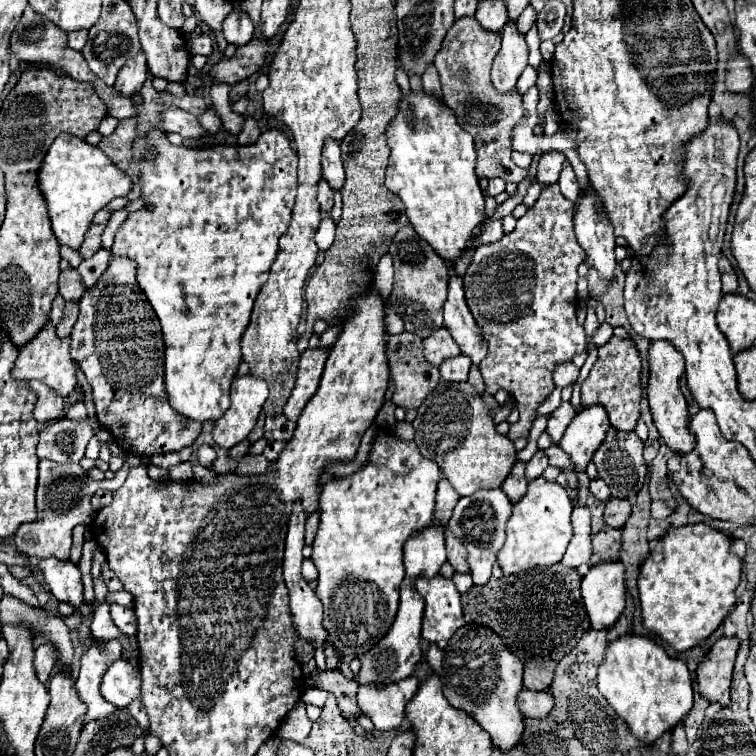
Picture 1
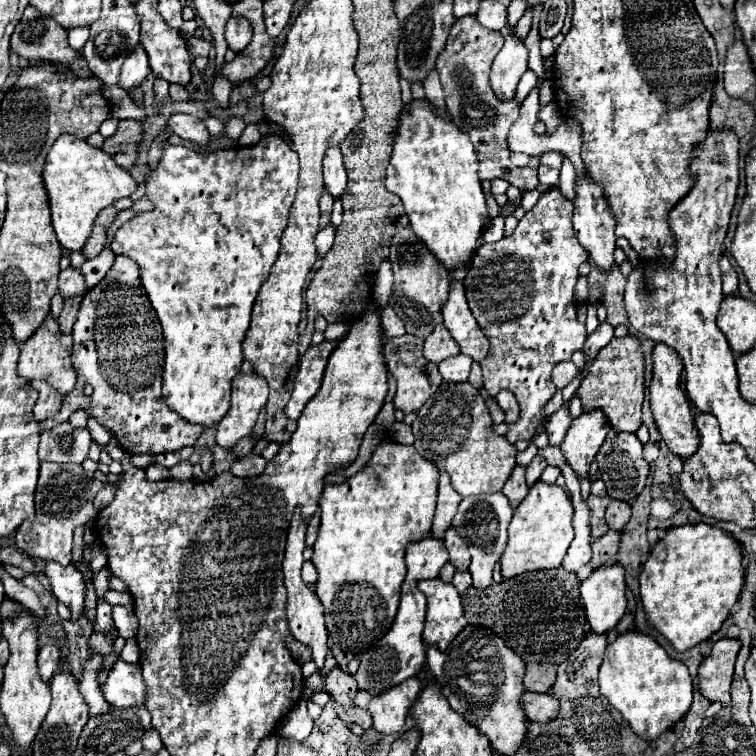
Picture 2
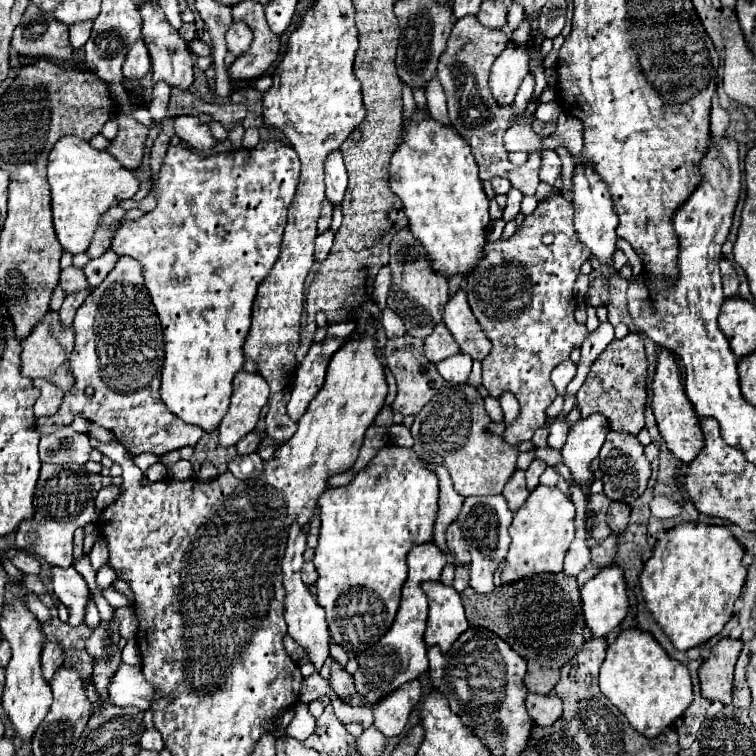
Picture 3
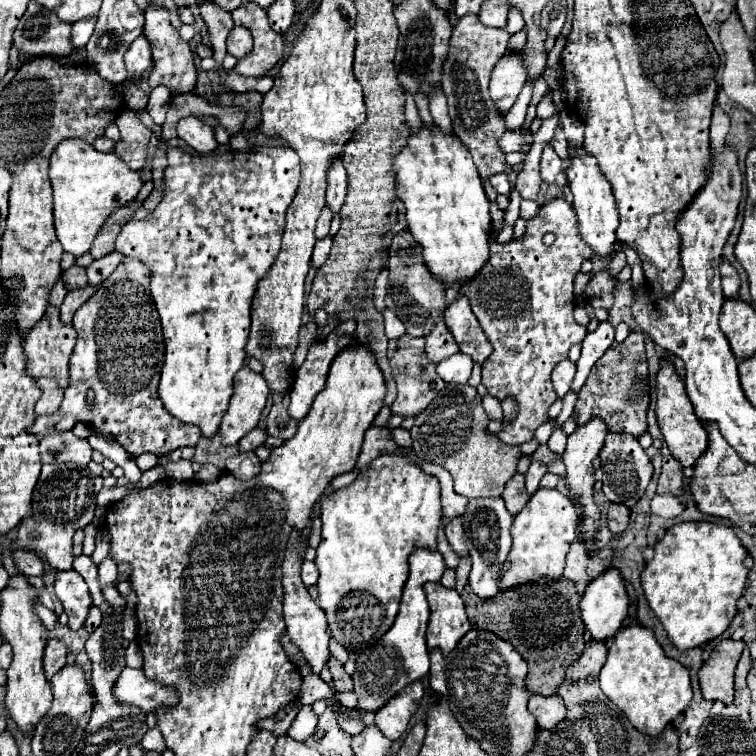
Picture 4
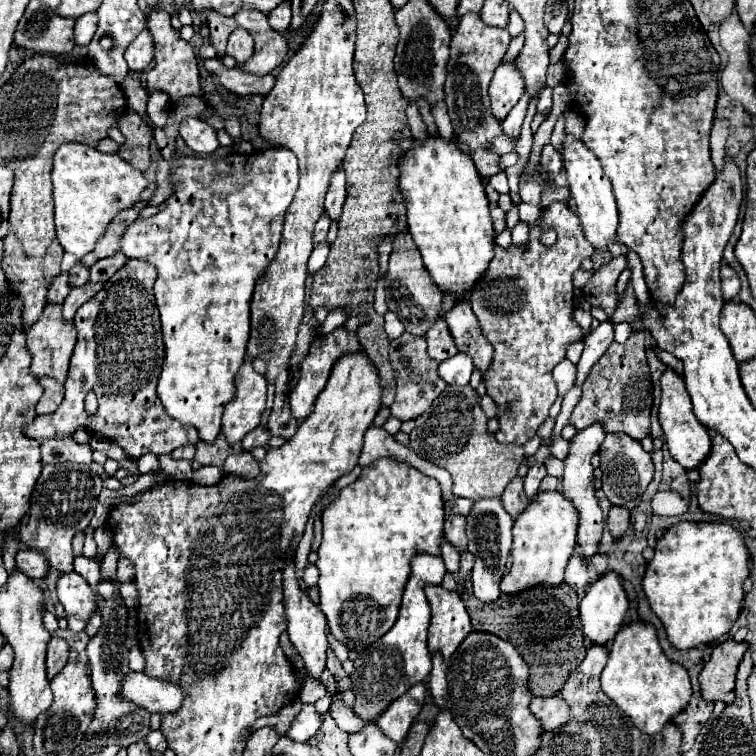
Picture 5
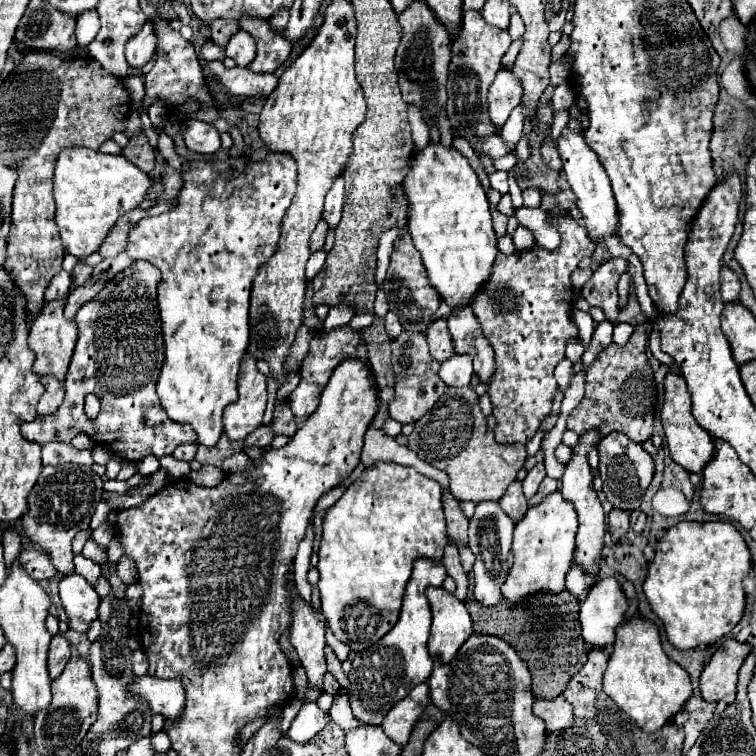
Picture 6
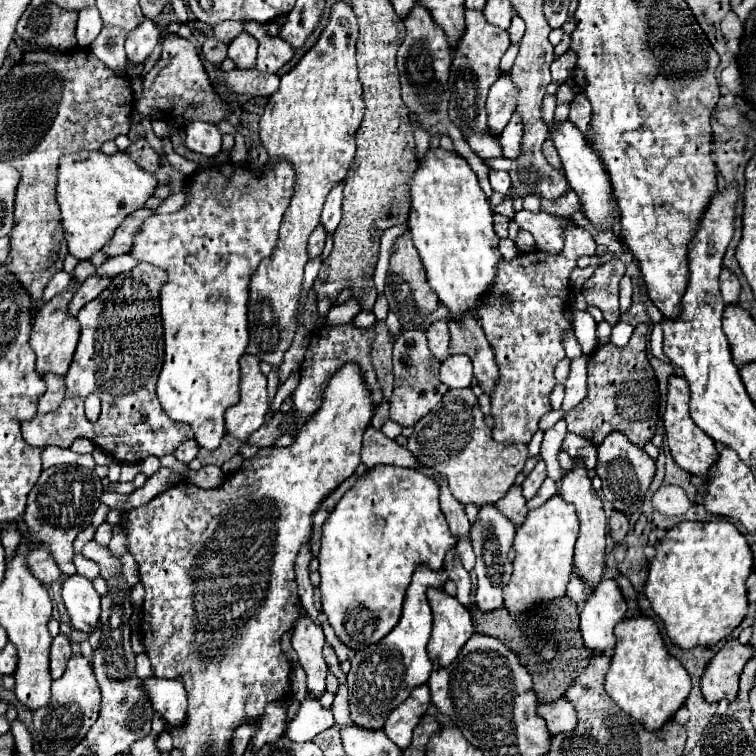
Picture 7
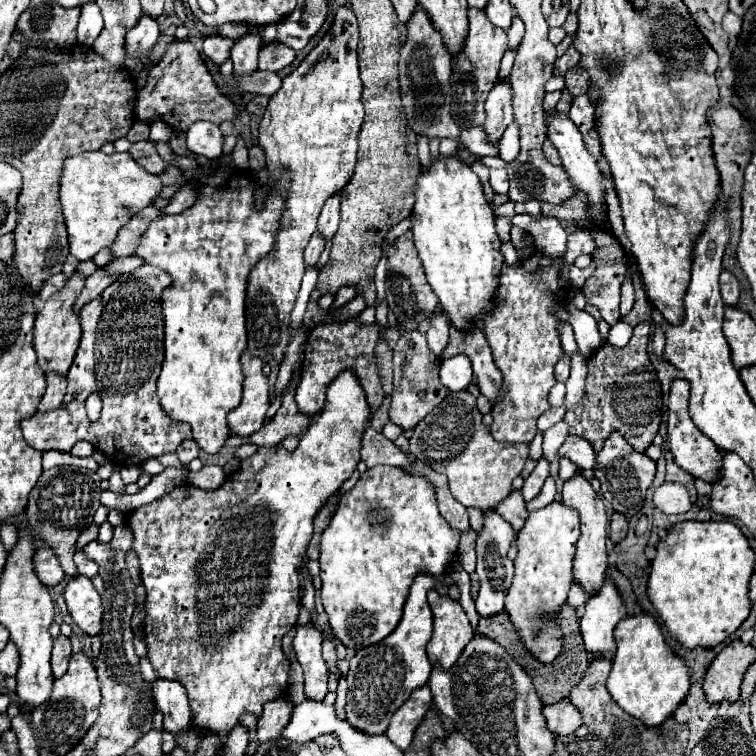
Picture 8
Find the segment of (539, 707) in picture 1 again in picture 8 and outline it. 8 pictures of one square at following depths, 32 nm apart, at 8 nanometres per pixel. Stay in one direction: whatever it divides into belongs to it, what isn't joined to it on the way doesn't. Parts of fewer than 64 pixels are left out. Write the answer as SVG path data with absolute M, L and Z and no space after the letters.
M566 698L556 702L556 704L546 704L542 708L542 714L544 714L546 722L548 722L548 730L554 732L554 734L566 736L566 734L574 732L582 724L580 712L574 710L574 706Z

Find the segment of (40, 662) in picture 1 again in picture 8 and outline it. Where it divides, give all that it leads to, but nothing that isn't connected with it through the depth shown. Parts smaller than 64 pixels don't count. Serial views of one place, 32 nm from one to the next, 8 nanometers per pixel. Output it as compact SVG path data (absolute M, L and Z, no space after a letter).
M58 636L54 640L54 648L52 648L52 674L54 678L62 678L66 668L68 668L68 660L72 656L72 648L70 648L70 638L66 636Z

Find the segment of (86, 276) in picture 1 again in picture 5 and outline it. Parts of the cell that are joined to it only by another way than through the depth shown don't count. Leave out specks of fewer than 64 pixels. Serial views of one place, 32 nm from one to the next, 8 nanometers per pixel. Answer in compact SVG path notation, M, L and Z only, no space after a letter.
M116 252L114 256L98 260L94 266L90 266L90 282L106 282L124 262L126 262L126 256L122 252Z

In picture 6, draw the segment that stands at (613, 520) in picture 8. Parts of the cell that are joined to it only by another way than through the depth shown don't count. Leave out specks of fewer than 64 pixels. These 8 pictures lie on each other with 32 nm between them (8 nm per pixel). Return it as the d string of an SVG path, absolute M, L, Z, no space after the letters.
M620 508L610 510L610 514L608 514L608 530L610 530L614 542L624 538L624 534L628 532L628 520L630 520L630 512L620 510Z

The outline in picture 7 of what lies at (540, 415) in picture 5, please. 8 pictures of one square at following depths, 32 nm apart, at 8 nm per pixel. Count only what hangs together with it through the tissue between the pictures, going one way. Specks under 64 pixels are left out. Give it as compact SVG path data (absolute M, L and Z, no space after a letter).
M568 222L564 226L564 248L558 254L542 250L518 254L512 260L500 258L494 284L476 306L476 318L494 348L500 376L492 388L494 436L502 444L528 444L538 430L538 422L552 410L550 394L556 386L554 368L566 356L564 334L572 330L566 318L570 306L570 272L580 256L594 256L596 242L592 234Z

